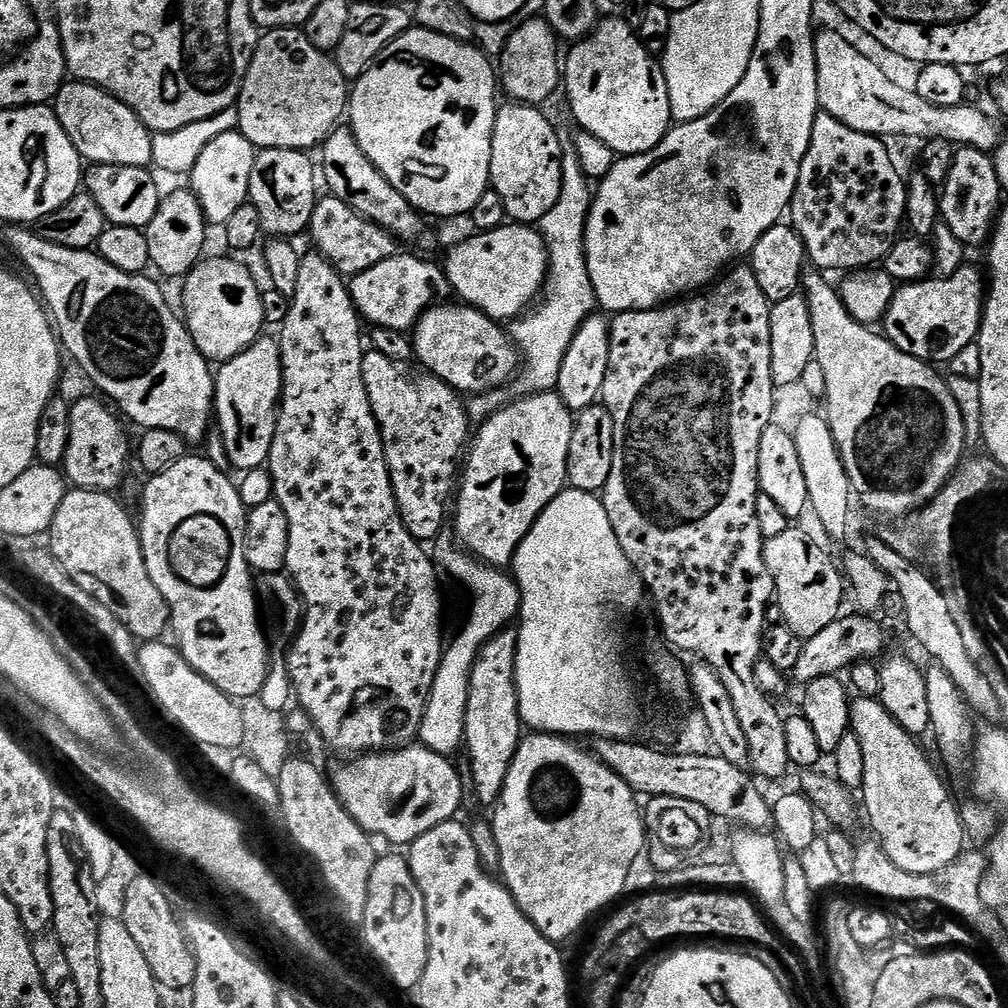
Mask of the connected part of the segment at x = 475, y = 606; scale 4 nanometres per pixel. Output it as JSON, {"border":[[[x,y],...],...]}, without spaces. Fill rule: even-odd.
{"border":[[[451,539],[439,541],[441,552],[438,564],[445,573],[449,572],[466,591],[472,595],[472,609],[460,628],[456,637],[444,649],[444,657],[438,666],[438,674],[434,678],[432,693],[424,711],[424,721],[420,727],[419,743],[431,752],[440,756],[451,757],[452,752],[461,751],[464,743],[464,719],[466,718],[466,702],[470,690],[470,674],[482,645],[494,633],[517,619],[520,611],[520,589],[516,587],[513,577],[489,565],[480,563],[467,551],[452,549]]]}

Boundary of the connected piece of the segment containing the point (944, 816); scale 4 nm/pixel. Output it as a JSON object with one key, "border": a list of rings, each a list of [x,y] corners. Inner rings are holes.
{"border":[[[856,696],[851,705],[850,731],[862,745],[862,759],[866,762],[862,808],[868,811],[875,839],[890,862],[898,870],[906,870],[906,874],[934,874],[950,866],[966,848],[964,822],[943,778],[924,757],[921,741],[902,730],[877,697]]]}

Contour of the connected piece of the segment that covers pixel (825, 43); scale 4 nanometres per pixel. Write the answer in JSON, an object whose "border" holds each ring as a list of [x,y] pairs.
{"border":[[[820,32],[814,36],[816,45],[814,46],[814,58],[816,59],[816,69],[818,70],[818,102],[823,112],[838,118],[850,130],[858,130],[867,136],[917,136],[920,142],[930,140],[945,140],[962,148],[973,148],[982,150],[989,154],[996,151],[1002,139],[1000,133],[999,119],[991,120],[980,108],[975,108],[971,102],[965,102],[958,106],[949,108],[939,108],[930,106],[911,87],[903,88],[896,80],[891,80],[870,57],[864,52],[859,52],[846,37],[840,32]]]}

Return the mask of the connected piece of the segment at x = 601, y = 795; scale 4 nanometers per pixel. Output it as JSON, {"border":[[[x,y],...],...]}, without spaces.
{"border":[[[528,734],[521,739],[518,750],[514,754],[514,762],[510,762],[510,774],[506,774],[506,782],[502,786],[502,794],[500,795],[499,800],[496,801],[494,805],[494,811],[496,813],[493,816],[490,816],[490,823],[492,829],[494,830],[494,838],[498,838],[498,854],[502,854],[502,866],[500,867],[499,875],[502,877],[503,883],[506,885],[509,892],[512,893],[512,897],[516,900],[516,905],[524,911],[524,915],[530,918],[530,922],[534,922],[536,929],[542,933],[547,940],[553,942],[561,942],[560,940],[568,940],[588,919],[591,918],[595,912],[600,912],[603,910],[607,904],[612,904],[620,895],[624,892],[624,887],[628,884],[628,875],[632,872],[632,867],[636,864],[636,859],[643,857],[646,852],[646,833],[645,833],[645,823],[644,817],[642,815],[642,808],[639,804],[636,805],[636,800],[638,801],[637,793],[633,792],[631,786],[627,784],[622,778],[618,778],[618,774],[614,774],[614,770],[607,768],[604,763],[602,763],[598,757],[595,756],[587,747],[579,748],[579,743],[573,742],[571,739],[565,738],[559,734]]]}

